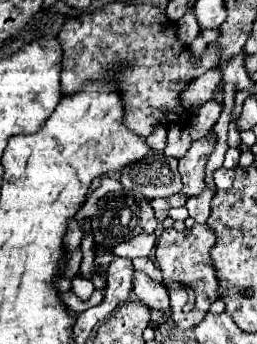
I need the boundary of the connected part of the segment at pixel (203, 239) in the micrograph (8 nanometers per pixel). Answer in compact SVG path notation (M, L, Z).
M194 224L192 228L186 228L184 232L178 232L174 228L166 228L159 237L155 258L160 262L162 277L166 282L174 284L190 284L196 294L196 308L200 308L200 314L208 310L208 306L218 298L218 278L214 264L210 262L210 250L216 242L214 230L210 230L208 224Z

